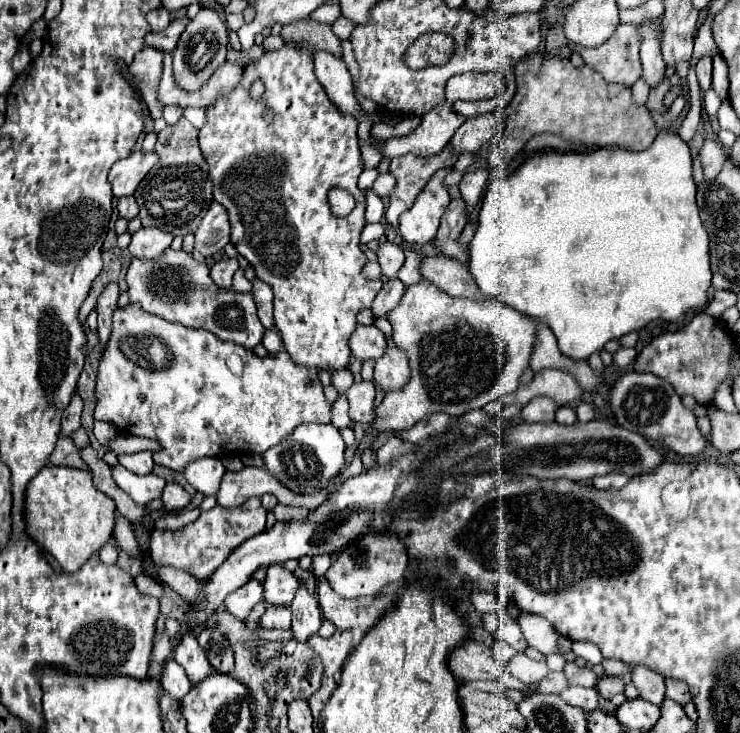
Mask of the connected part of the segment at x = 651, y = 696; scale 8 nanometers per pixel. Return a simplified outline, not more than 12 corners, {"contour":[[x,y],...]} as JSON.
{"contour":[[633,668],[633,686],[655,706],[665,700],[665,680],[645,668]]}

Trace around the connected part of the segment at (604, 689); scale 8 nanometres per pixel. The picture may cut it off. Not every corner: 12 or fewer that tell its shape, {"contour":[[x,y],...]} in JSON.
{"contour":[[601,676],[595,688],[601,698],[611,700],[623,692],[621,678]]}

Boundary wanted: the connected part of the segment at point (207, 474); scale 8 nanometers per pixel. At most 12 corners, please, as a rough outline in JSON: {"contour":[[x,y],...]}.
{"contour":[[219,458],[191,462],[183,476],[201,494],[217,494],[225,466]]}

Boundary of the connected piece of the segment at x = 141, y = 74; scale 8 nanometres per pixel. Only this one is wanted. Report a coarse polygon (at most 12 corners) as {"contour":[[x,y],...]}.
{"contour":[[143,48],[127,68],[151,118],[161,118],[157,86],[163,52]]}

